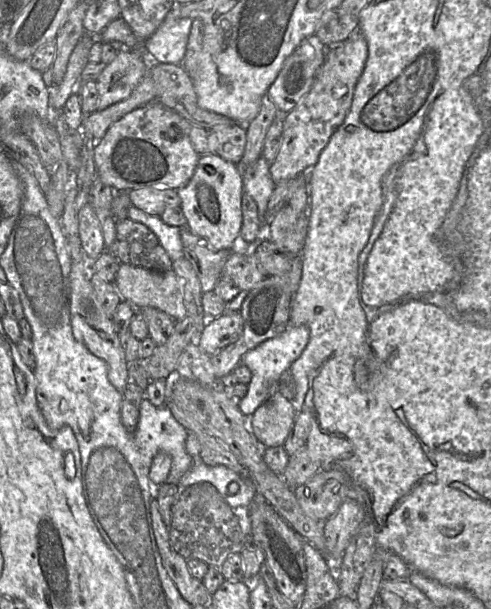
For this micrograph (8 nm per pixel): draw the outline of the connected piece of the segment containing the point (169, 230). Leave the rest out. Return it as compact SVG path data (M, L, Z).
M135 206L128 209L128 218L147 226L158 238L172 261L184 257L181 228L169 226L159 216L149 215Z

